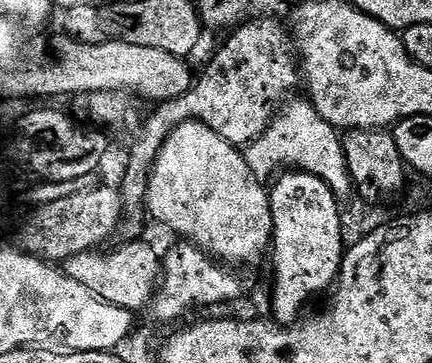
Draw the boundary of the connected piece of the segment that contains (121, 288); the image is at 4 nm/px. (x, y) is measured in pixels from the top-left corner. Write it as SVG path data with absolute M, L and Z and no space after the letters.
M126 241L119 251L95 249L85 251L76 257L66 260L64 270L68 277L80 281L80 285L88 285L92 293L104 297L112 305L120 309L128 309L135 313L145 312L162 278L163 256L150 243L142 241Z

